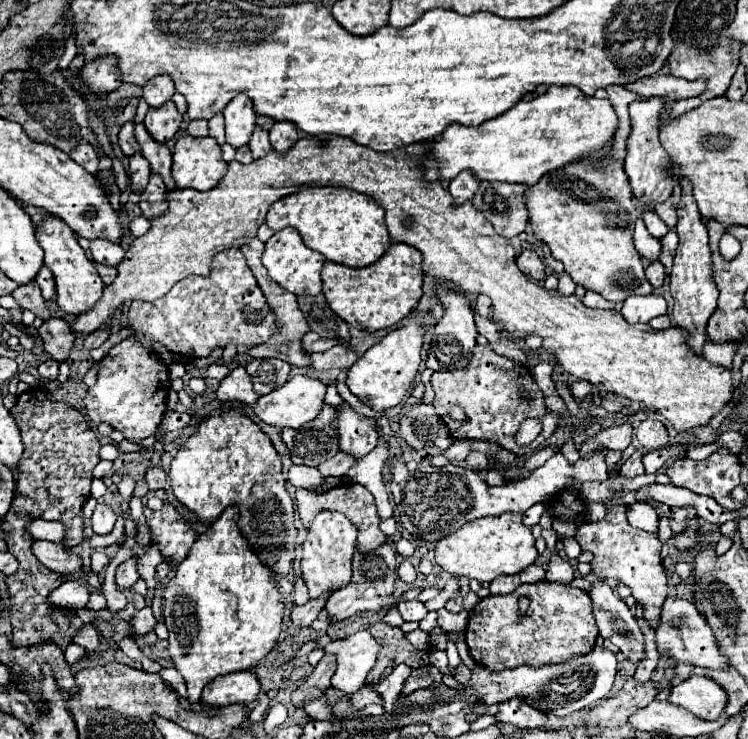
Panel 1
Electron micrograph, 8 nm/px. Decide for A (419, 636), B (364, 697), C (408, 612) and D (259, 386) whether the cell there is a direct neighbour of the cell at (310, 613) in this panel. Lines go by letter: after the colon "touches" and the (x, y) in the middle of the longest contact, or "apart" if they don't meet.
A: apart
B: apart
C: apart
D: apart

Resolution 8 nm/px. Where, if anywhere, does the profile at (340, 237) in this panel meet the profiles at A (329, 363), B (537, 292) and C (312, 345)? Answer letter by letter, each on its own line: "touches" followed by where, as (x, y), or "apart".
A: apart
B: touches (342, 187)
C: apart

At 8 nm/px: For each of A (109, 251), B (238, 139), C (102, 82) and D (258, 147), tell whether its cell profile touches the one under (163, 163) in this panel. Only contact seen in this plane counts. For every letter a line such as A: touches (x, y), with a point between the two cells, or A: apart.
A: apart
B: apart
C: apart
D: apart

